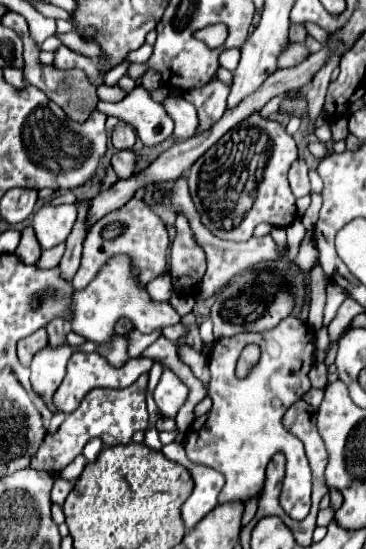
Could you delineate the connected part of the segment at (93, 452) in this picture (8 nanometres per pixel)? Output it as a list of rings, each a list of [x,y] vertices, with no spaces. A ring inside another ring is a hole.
[[[90,439],[88,443],[86,443],[86,447],[84,447],[84,451],[82,451],[82,455],[86,457],[86,461],[88,463],[92,463],[98,455],[100,455],[100,451],[104,449],[104,445],[102,445],[102,441],[100,439]]]

